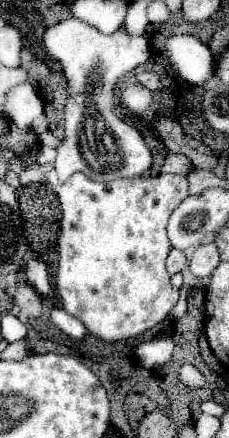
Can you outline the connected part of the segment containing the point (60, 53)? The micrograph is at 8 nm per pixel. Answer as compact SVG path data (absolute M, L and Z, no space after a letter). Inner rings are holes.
M68 18L60 22L60 26L44 32L44 48L64 66L70 92L64 114L64 142L54 162L58 178L66 182L74 172L82 172L92 180L110 182L148 172L152 166L150 150L146 148L140 132L114 114L116 104L112 94L124 74L150 58L148 40L144 36L130 36L126 30L116 30L106 36L78 18Z

